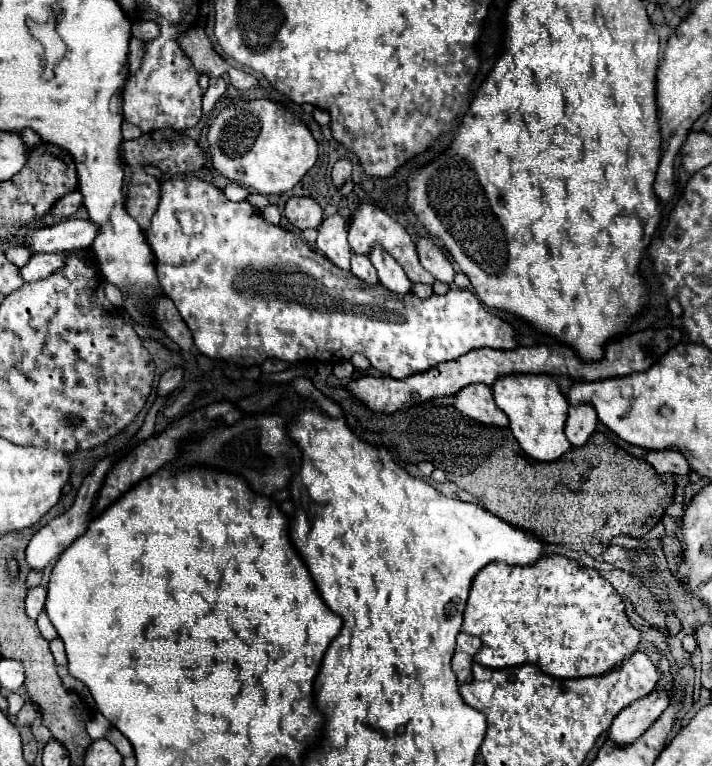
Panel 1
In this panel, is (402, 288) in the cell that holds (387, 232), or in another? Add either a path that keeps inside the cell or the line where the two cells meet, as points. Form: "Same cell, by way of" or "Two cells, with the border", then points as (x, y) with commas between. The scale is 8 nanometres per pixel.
Two cells, with the border (368, 255), (376, 243), (380, 244), (401, 265), (412, 285)

